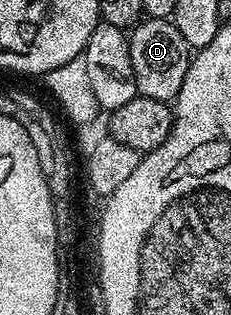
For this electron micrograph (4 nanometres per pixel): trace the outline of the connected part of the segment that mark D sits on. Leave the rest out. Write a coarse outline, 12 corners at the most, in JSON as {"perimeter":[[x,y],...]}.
{"perimeter":[[174,20],[129,33],[136,94],[174,102],[193,56]]}

